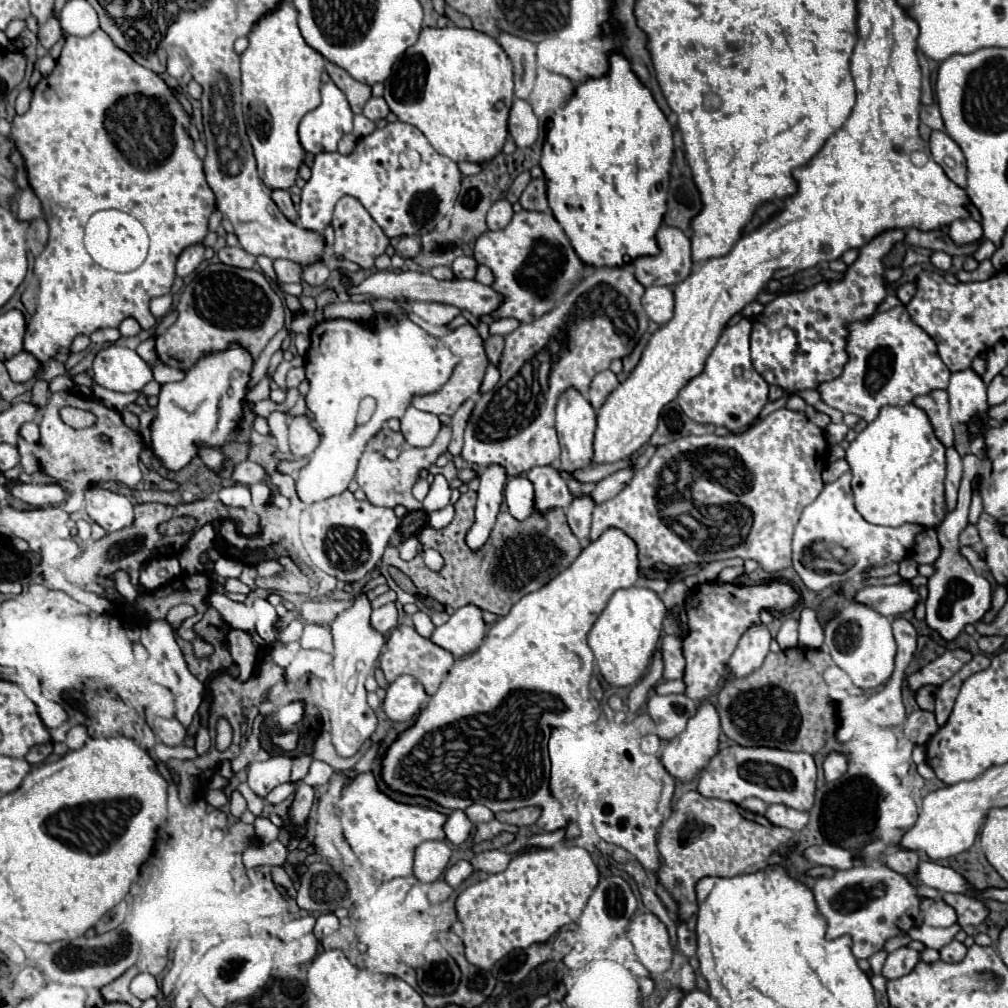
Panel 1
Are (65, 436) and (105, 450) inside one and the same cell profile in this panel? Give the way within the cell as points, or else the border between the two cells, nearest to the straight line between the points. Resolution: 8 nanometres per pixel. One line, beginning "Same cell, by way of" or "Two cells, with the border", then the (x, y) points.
Same cell, by way of (82, 448)

